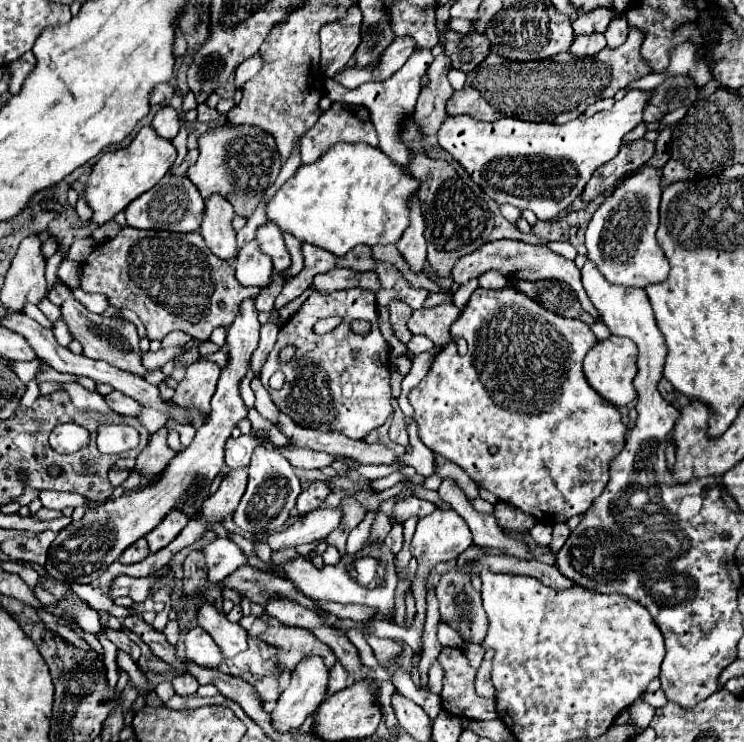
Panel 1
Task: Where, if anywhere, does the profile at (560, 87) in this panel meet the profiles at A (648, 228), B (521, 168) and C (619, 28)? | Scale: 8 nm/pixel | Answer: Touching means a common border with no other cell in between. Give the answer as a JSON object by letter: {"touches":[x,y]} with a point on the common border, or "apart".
{"A":"apart","B":{"touches":[515,117]},"C":{"touches":[622,43]}}

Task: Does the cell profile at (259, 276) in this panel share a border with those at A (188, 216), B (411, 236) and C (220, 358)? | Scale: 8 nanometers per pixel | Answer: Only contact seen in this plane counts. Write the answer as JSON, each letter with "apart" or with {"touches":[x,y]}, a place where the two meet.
{"A":"apart","B":"apart","C":"apart"}

